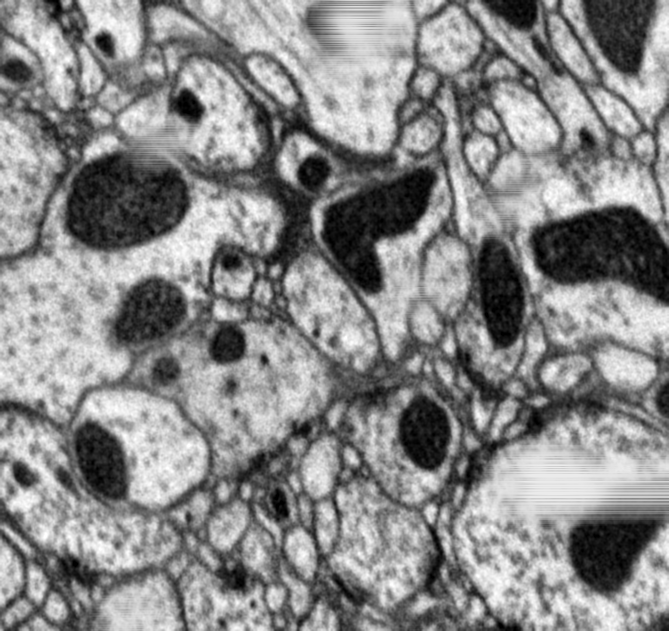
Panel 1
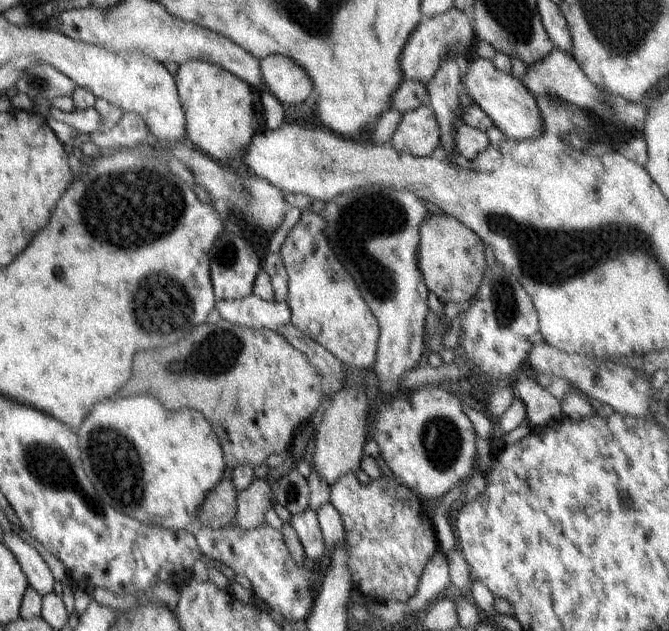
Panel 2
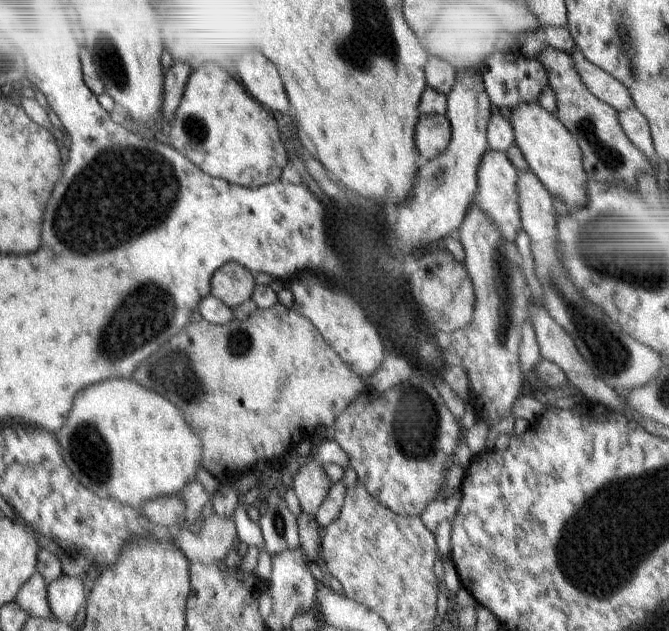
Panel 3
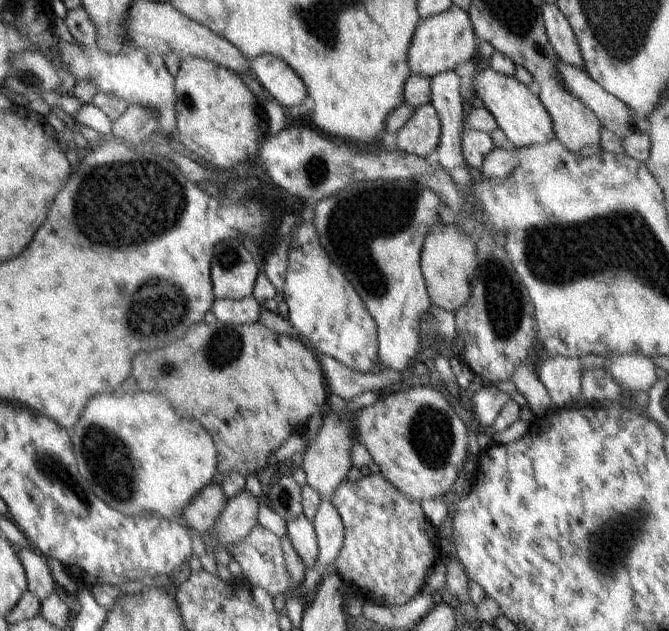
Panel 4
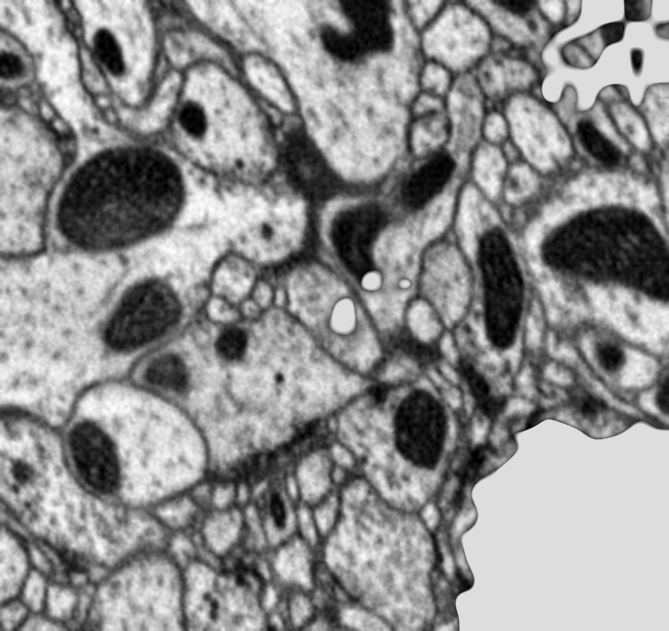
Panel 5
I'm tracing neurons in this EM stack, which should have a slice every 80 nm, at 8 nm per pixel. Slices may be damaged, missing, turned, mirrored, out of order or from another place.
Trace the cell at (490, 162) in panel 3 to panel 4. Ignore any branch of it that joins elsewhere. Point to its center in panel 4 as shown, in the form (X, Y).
(475, 145)

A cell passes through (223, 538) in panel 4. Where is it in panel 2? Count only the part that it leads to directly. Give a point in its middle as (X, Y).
(252, 503)

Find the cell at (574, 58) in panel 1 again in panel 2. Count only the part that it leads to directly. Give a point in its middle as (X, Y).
(557, 28)

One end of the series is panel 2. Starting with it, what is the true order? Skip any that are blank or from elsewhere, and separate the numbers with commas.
2, 4, 1, 5, 3

